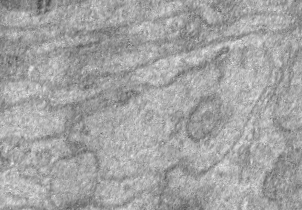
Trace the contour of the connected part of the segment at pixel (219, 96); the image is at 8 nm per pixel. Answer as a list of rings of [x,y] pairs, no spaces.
[[[266,49],[234,51],[224,59],[180,74],[168,85],[146,87],[123,103],[84,116],[78,115],[66,134],[69,142],[96,155],[99,178],[123,179],[150,171],[165,173],[178,165],[200,174],[218,163],[239,139],[253,108],[268,85],[271,69]]]

